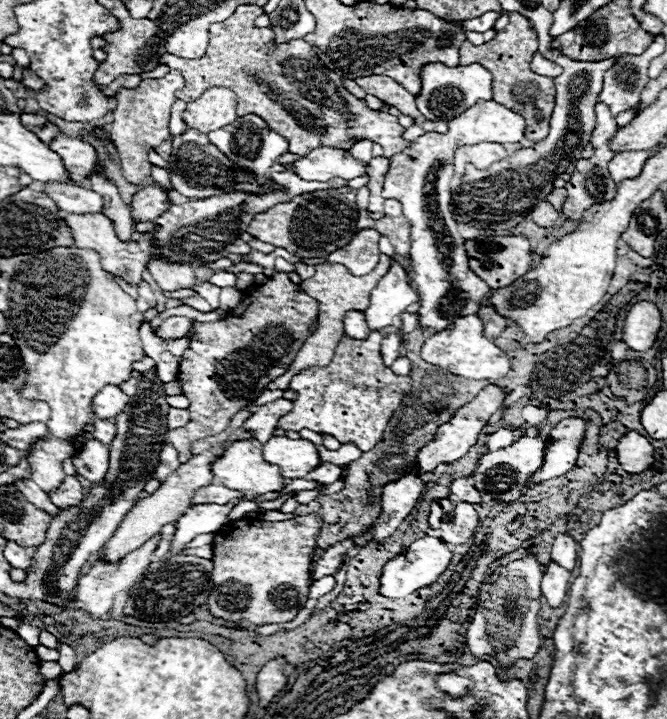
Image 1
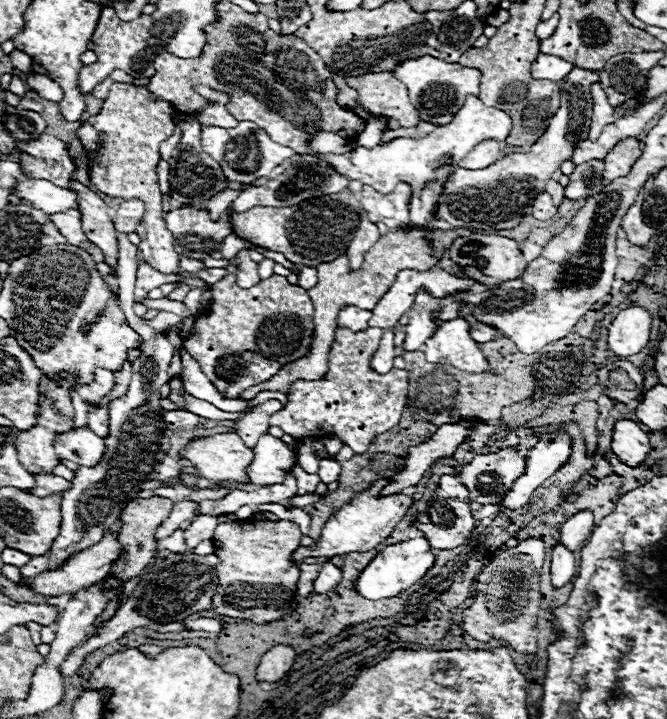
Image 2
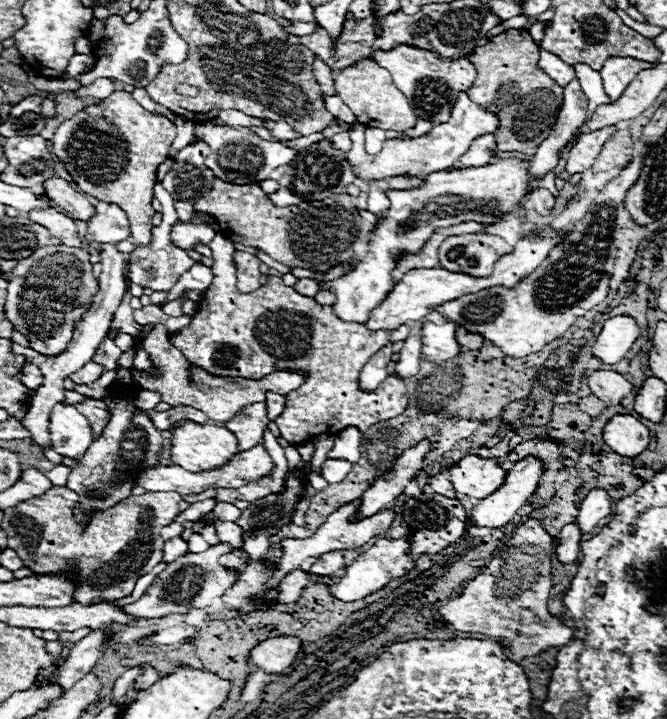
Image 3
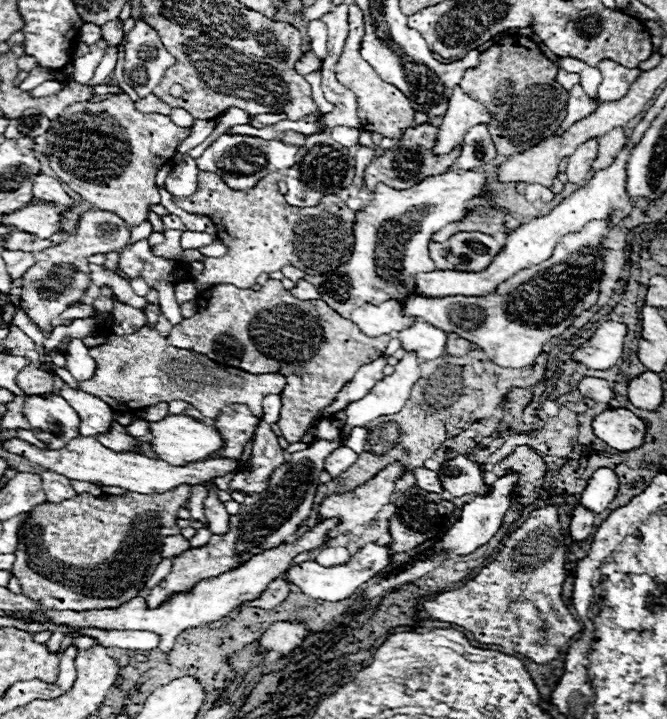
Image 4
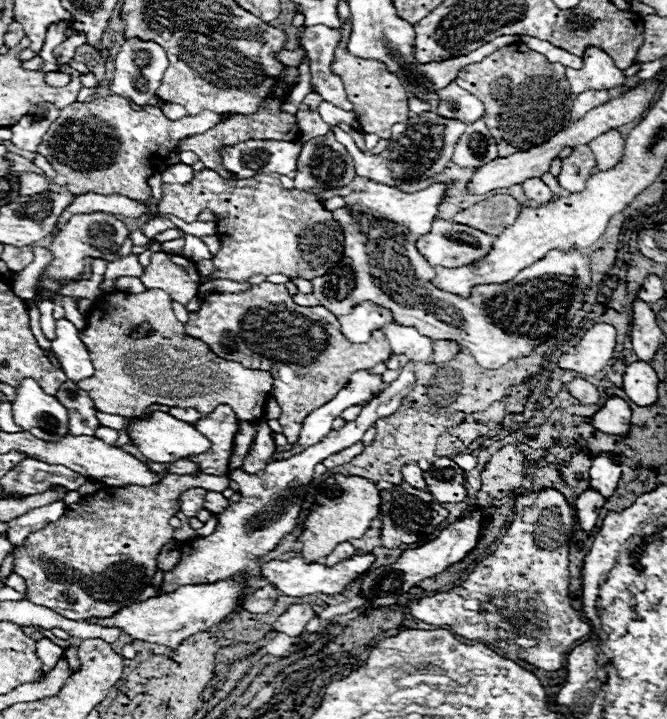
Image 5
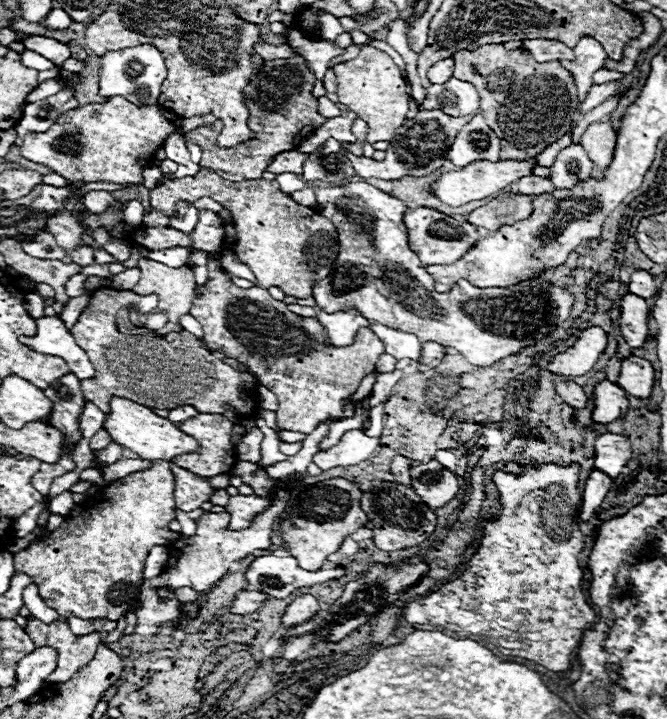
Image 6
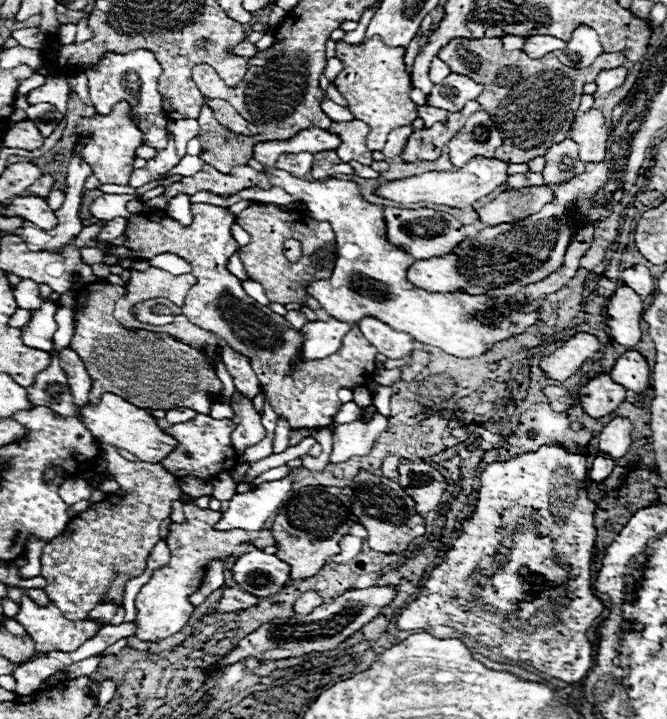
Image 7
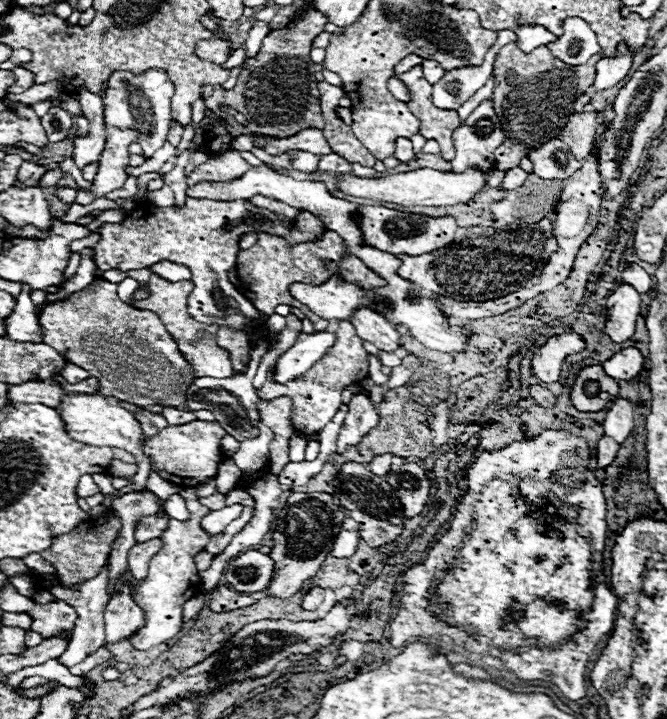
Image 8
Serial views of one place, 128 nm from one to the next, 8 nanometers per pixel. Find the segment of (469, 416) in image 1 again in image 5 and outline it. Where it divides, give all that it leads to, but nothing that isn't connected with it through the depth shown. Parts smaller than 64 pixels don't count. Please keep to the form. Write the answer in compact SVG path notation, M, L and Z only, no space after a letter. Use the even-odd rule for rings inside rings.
M330 476L322 488L318 490L316 504L310 508L310 514L304 522L304 532L298 538L302 544L302 558L308 562L318 562L320 558L328 556L336 544L342 540L360 538L368 528L370 522L380 512L380 490L376 482L366 478L346 478L346 476Z

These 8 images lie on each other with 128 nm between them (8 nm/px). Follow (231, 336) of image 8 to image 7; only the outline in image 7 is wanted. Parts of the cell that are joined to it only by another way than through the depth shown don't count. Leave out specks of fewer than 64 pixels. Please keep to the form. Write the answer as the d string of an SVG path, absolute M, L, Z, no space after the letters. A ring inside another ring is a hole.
M222 346L222 358L237 391L248 399L253 399L261 392L259 380L246 356L232 352L228 346Z

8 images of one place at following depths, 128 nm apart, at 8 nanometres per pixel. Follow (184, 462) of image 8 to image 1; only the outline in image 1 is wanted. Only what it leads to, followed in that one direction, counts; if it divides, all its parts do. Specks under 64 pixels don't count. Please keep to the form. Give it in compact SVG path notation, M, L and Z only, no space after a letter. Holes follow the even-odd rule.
M278 398L274 402L268 402L264 406L260 406L246 422L244 428L254 430L254 438L258 442L268 442L274 436L274 430L278 428L278 420L288 414L292 410L292 402L286 398Z

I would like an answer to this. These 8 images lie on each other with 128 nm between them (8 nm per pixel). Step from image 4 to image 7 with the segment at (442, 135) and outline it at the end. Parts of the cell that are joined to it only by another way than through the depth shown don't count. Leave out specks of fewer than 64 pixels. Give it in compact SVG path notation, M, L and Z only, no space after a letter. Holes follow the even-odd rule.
M450 74L444 82L434 84L432 92L428 96L417 88L410 92L411 100L418 106L430 105L434 108L442 108L446 112L458 112L466 106L466 102L478 98L482 92L482 84L476 84L468 76Z

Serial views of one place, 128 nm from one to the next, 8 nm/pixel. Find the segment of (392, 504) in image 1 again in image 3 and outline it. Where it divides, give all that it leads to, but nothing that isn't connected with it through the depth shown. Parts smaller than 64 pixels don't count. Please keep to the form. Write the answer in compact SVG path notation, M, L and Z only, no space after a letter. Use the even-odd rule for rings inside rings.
M356 498L354 502L350 504L344 504L340 506L336 512L332 512L332 516L328 516L328 520L318 528L316 536L310 536L306 540L284 540L282 542L282 550L284 550L284 556L278 560L278 570L274 572L272 580L270 580L270 586L276 586L286 574L290 574L292 570L300 568L300 564L306 560L306 558L316 558L316 556L322 556L324 552L334 552L334 550L354 550L354 548L360 548L364 546L368 540L372 540L374 536L384 536L392 524L392 520L396 518L396 512L394 508L386 508L374 516L368 516L368 518L362 518L362 520L356 520L356 522L350 522L350 518L358 512L360 508L360 498Z

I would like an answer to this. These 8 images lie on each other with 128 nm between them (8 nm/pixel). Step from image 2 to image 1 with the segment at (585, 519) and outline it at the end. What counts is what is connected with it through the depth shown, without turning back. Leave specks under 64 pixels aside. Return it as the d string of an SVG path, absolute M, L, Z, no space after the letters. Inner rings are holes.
M558 536L552 544L552 552L550 552L550 560L556 562L558 566L562 566L568 572L576 570L576 544L570 536Z

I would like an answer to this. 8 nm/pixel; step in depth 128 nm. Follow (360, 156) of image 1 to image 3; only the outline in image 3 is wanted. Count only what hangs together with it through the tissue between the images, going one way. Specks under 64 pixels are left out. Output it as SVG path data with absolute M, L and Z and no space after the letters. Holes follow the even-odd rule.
M368 128L368 130L366 130L366 150L378 152L384 140L386 140L384 130L380 130L380 128Z

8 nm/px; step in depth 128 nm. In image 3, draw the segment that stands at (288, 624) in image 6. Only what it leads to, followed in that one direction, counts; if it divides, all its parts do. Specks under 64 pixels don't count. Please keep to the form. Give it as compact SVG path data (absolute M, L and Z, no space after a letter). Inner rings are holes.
M294 636L268 638L252 650L250 662L266 674L282 674L294 662L298 650L300 640L296 640Z

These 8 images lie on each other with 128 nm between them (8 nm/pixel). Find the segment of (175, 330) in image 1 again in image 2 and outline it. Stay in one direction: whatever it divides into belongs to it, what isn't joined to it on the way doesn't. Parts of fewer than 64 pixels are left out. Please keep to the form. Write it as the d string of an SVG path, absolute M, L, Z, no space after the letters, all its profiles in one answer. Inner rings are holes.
M118 232L118 284L120 284L120 300L122 310L126 314L128 324L134 328L134 332L142 336L142 358L138 358L132 364L132 384L128 392L120 398L114 398L108 402L110 412L110 434L106 438L106 454L104 460L100 460L100 466L96 468L80 468L76 472L76 478L72 480L72 488L64 492L60 508L62 508L62 524L56 540L52 542L50 550L44 556L32 558L32 564L26 564L20 572L22 578L32 580L38 574L46 570L56 570L64 562L68 562L70 556L76 552L82 552L94 544L98 544L104 534L120 522L120 514L124 512L126 504L132 502L140 490L144 490L144 484L148 480L158 478L158 468L164 460L164 456L170 450L170 438L164 428L162 414L166 412L160 402L160 386L166 384L168 378L168 366L174 356L174 346L166 340L166 328L176 326L182 322L180 316L172 312L160 311L152 320L140 320L132 310L134 294L134 280L136 280L136 246L128 240L128 234Z

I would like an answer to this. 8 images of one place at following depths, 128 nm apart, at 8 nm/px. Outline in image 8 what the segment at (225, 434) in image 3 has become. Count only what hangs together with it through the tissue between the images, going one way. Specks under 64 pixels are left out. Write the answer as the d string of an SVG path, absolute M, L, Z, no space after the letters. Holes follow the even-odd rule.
M66 394L58 412L62 414L62 418L66 420L66 428L68 434L74 440L80 440L84 444L92 444L92 446L114 446L114 448L122 448L126 452L130 452L136 458L138 464L138 472L132 479L132 482L117 490L112 496L105 496L103 504L110 507L113 498L121 496L129 492L140 492L145 489L146 480L152 472L152 462L150 458L144 454L144 432L140 428L140 422L134 418L134 414L130 410L126 410L120 404L110 404L104 396L100 394Z

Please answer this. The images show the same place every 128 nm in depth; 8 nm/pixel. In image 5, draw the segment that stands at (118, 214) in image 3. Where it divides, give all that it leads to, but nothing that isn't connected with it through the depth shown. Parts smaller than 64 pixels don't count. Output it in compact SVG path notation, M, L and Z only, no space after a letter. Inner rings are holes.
M92 212L92 214L76 214L72 216L54 236L48 250L52 252L52 262L44 268L38 280L38 296L56 296L62 284L70 280L80 280L84 274L84 258L106 258L120 250L124 240L128 238L128 228L124 222L116 220L112 214Z

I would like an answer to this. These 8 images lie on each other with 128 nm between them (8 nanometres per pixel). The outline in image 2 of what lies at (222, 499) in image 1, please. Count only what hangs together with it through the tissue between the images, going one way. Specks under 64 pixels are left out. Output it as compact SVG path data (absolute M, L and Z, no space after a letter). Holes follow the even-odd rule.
M200 488L200 490L192 490L189 496L185 499L193 502L200 502L202 500L218 500L224 498L230 492L230 488Z

